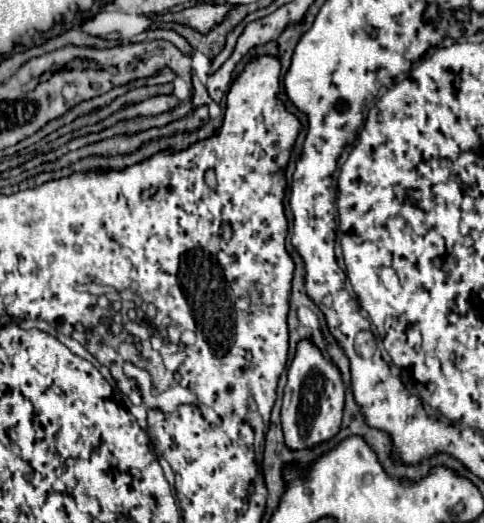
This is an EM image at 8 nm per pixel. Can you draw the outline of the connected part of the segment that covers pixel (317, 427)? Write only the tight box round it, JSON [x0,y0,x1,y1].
[281,340,343,452]

